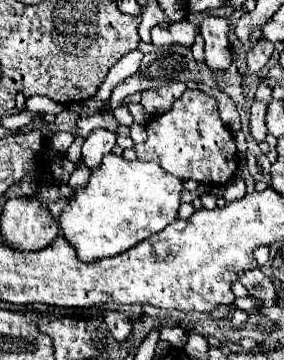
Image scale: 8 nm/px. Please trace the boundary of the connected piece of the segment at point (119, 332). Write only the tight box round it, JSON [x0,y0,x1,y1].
[104,311,130,343]

